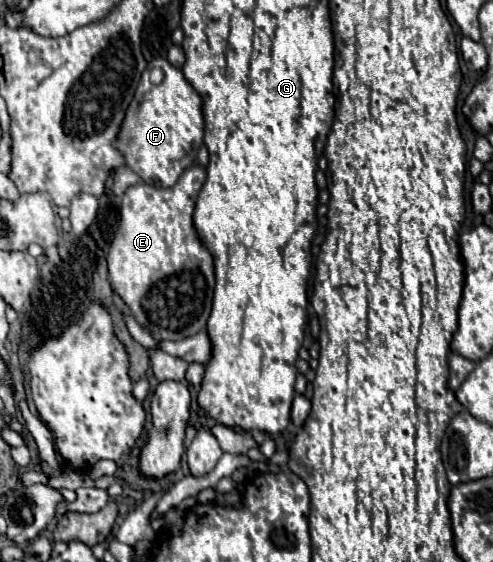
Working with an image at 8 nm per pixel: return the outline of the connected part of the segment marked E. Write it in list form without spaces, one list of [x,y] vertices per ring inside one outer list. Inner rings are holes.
[[[193,164],[173,188],[139,182],[127,188],[122,197],[119,230],[107,254],[109,280],[135,320],[157,340],[181,340],[193,336],[207,326],[211,314],[215,288],[213,256],[191,220],[205,178],[205,166]]]

